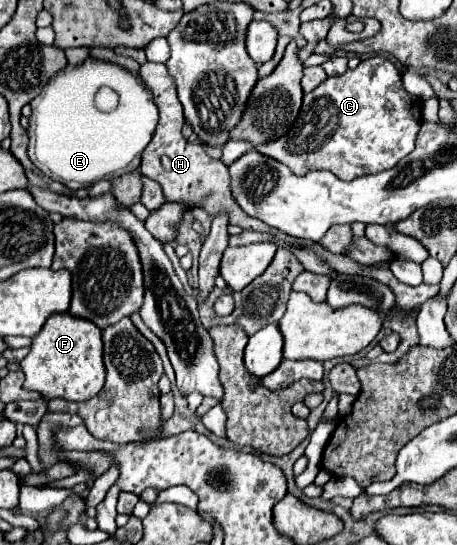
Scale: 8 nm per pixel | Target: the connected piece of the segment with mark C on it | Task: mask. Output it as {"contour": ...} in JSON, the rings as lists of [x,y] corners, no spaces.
{"contour":[[[373,56],[373,58],[361,60],[361,64],[359,64],[355,70],[347,70],[347,72],[341,74],[341,76],[331,76],[331,78],[327,78],[323,84],[319,84],[315,90],[307,92],[307,94],[303,96],[303,108],[301,108],[301,112],[299,112],[299,116],[297,116],[293,128],[291,128],[285,136],[281,136],[279,140],[269,142],[269,144],[263,144],[257,152],[265,154],[265,156],[271,156],[271,158],[275,158],[275,160],[279,160],[279,162],[283,162],[285,166],[289,166],[289,170],[291,170],[293,174],[307,174],[307,172],[313,172],[313,170],[329,170],[329,172],[333,172],[335,176],[339,176],[341,180],[353,180],[353,178],[357,178],[357,176],[361,176],[361,174],[379,174],[379,172],[383,172],[383,170],[389,170],[389,168],[393,168],[401,158],[405,158],[409,152],[413,152],[419,126],[421,126],[421,100],[417,100],[415,96],[409,96],[409,94],[403,90],[403,86],[401,86],[401,72],[395,68],[395,64],[393,64],[391,60],[387,60],[385,56]]]}

